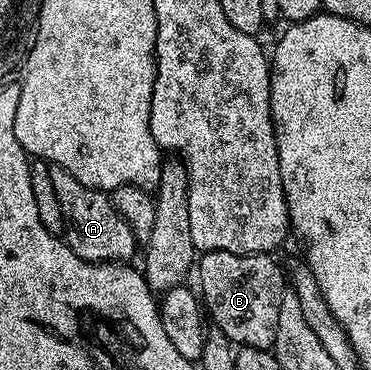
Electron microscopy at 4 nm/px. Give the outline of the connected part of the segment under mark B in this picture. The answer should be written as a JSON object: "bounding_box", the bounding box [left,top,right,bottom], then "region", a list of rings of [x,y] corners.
{"bounding_box":[200,251,287,351],"region":[[[211,251],[200,254],[200,298],[212,324],[221,329],[234,346],[262,351],[273,348],[275,331],[279,331],[279,303],[287,291],[286,274],[273,259],[263,253]]]}

